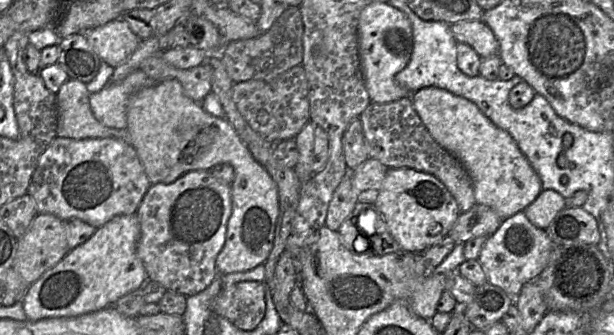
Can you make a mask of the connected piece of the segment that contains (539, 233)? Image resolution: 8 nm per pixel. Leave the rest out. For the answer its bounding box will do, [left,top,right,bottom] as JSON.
[477,211,552,298]

